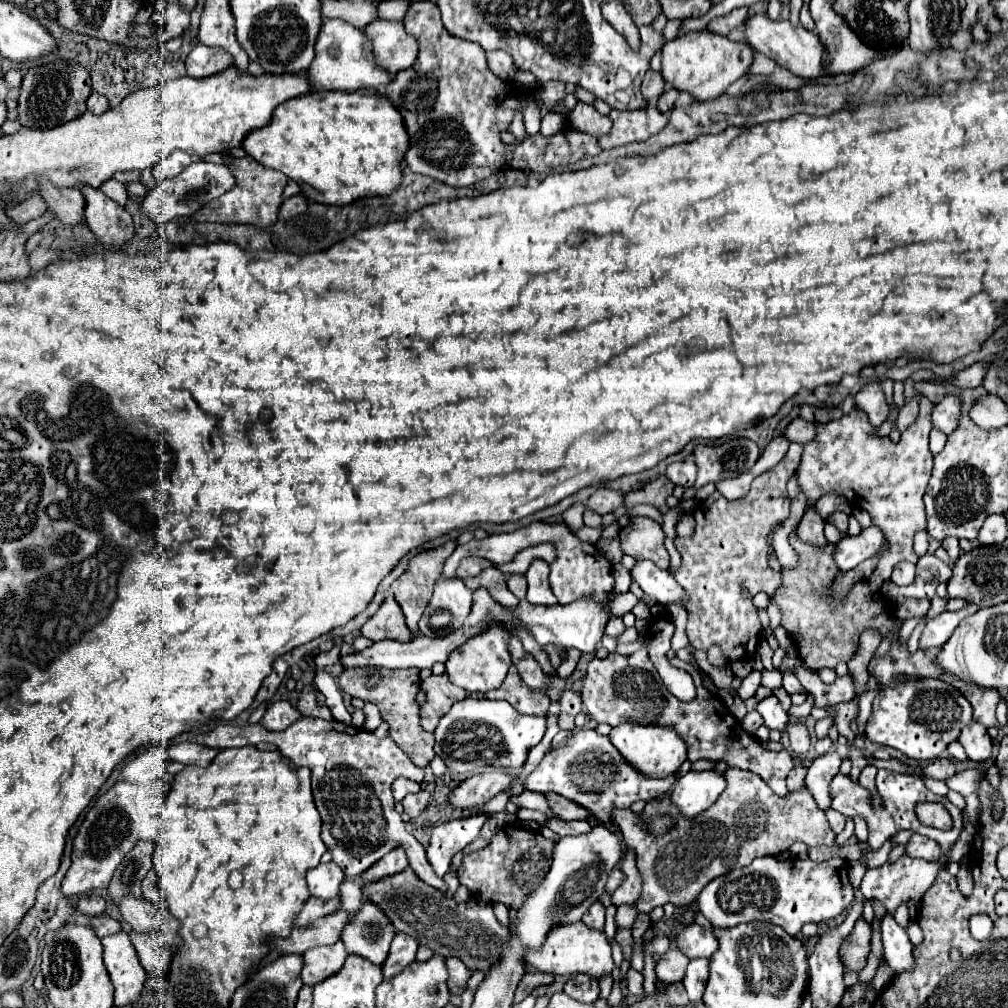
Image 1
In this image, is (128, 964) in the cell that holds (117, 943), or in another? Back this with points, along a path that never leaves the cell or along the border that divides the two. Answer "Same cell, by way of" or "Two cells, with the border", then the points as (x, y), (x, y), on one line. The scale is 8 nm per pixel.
Same cell, by way of (125, 955)

